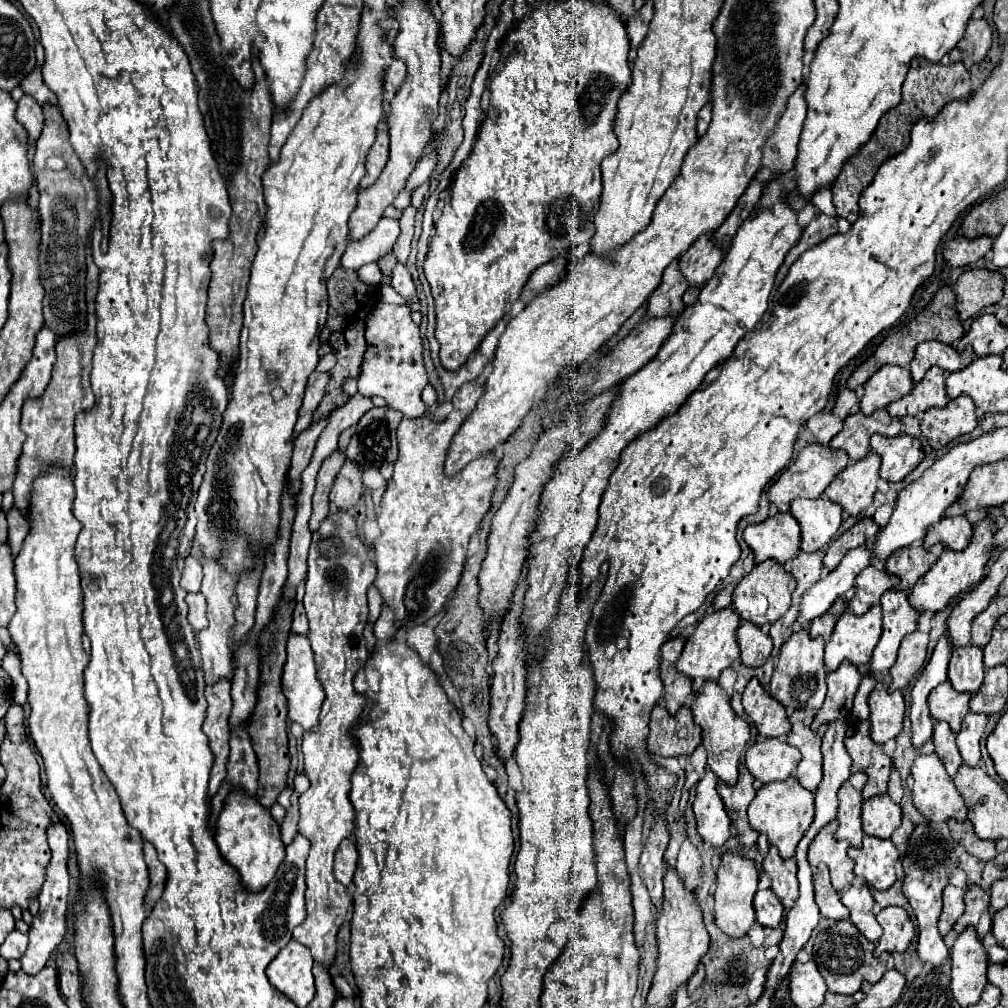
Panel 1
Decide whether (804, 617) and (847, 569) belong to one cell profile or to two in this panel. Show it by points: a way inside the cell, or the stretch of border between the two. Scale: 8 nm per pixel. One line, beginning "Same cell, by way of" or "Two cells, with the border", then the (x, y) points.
Same cell, by way of (832, 583)

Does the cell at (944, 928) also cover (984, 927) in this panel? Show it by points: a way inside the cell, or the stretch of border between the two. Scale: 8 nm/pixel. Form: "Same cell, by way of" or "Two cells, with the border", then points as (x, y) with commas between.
Two cells, with the border (952, 929), (953, 925), (956, 923), (956, 920), (964, 913), (964, 896), (966, 893), (966, 889)

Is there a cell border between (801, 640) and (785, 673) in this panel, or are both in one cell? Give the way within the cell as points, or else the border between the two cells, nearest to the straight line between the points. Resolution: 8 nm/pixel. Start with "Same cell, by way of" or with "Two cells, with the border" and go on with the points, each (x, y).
Same cell, by way of (783, 665)

